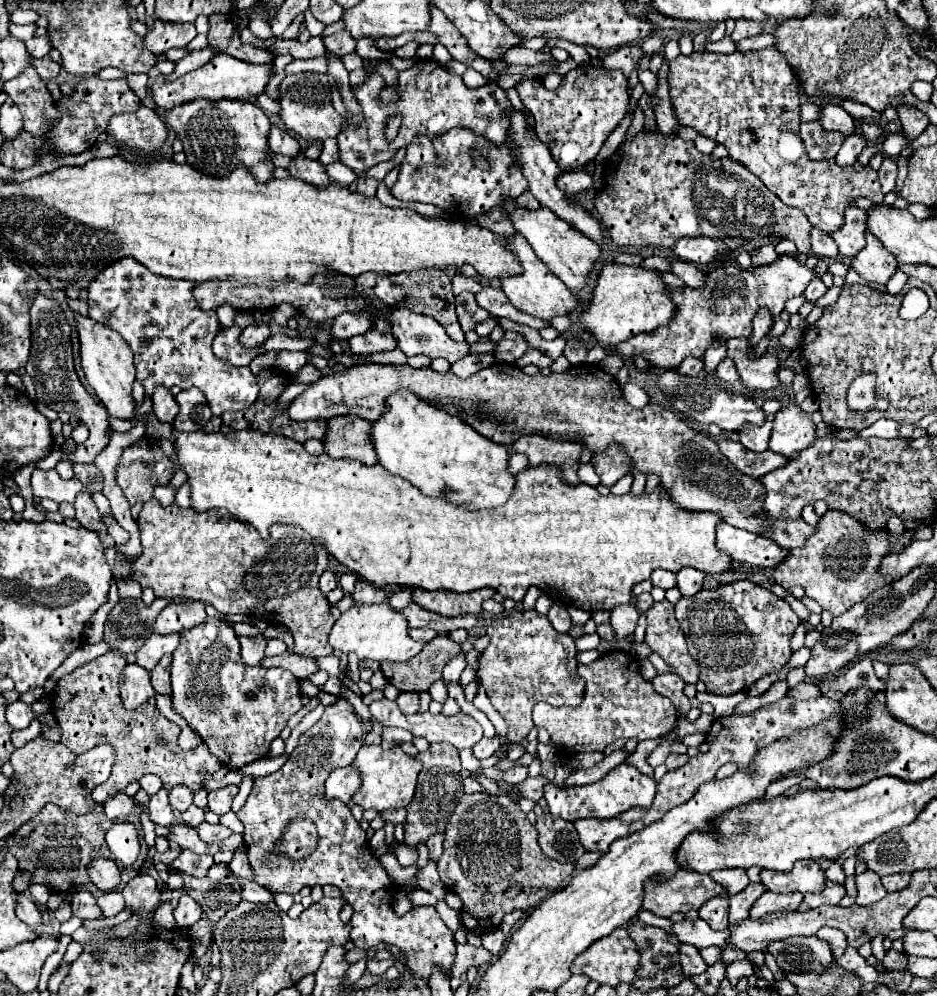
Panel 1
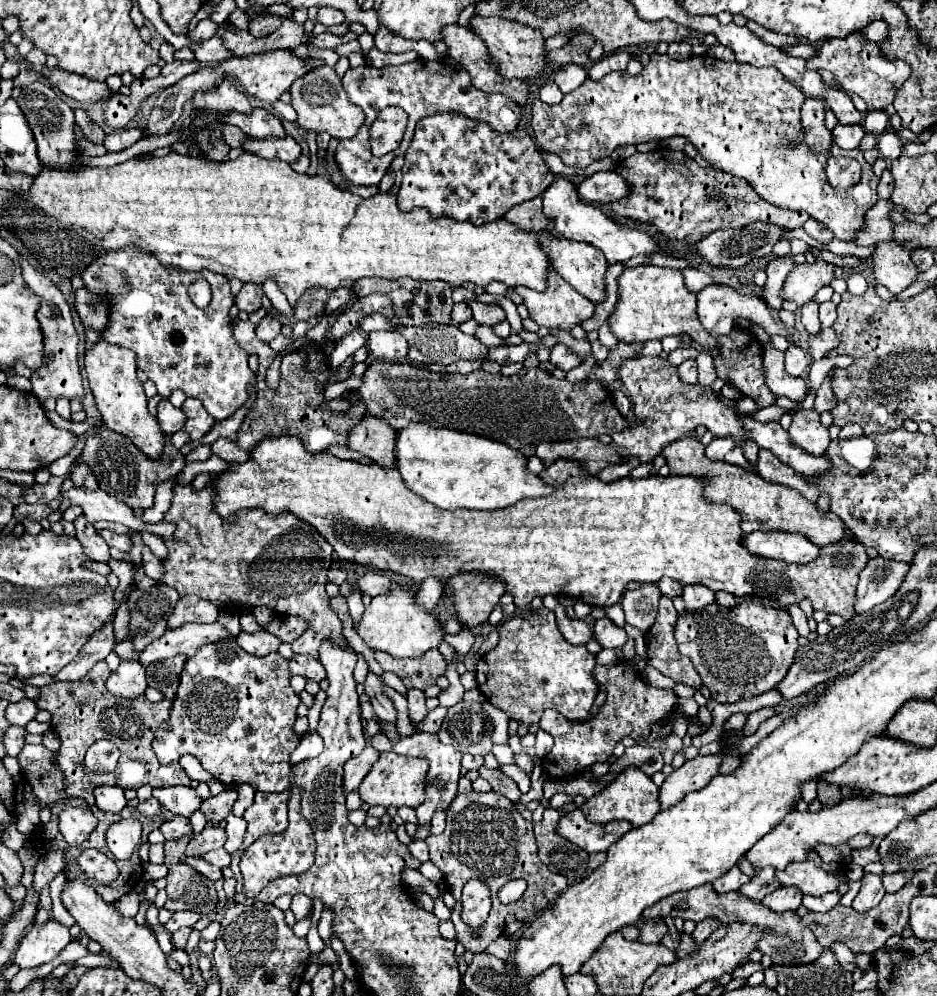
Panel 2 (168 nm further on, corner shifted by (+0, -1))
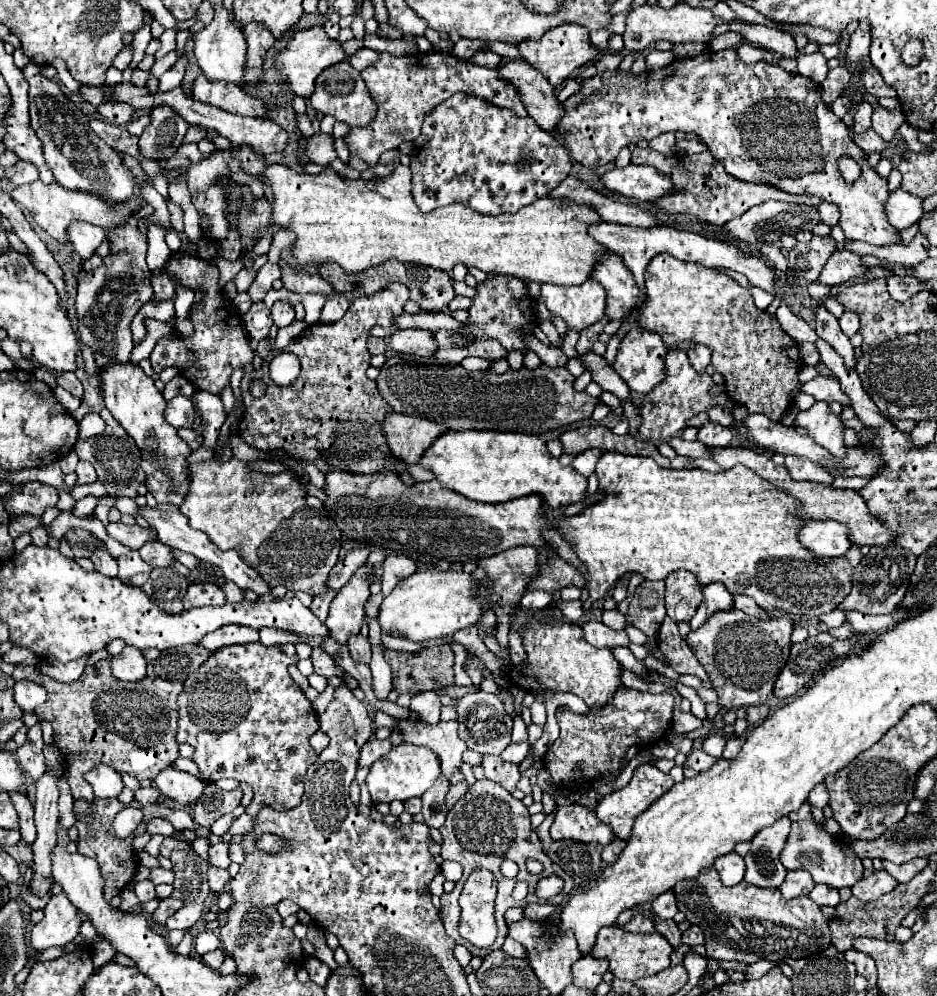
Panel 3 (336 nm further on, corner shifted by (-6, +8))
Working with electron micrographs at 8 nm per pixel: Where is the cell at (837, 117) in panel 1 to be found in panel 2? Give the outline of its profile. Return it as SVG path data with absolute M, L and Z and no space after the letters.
M836 125L834 131L832 131L832 137L834 137L834 143L840 147L840 149L858 149L862 137L864 137L864 127L862 125Z

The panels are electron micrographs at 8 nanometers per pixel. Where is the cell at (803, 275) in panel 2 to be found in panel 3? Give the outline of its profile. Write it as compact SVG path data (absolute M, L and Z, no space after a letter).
M836 250L824 264L824 268L818 276L818 282L826 284L826 286L834 286L834 284L842 284L854 276L862 276L864 272L866 272L866 268L862 266L860 256L856 256L848 250Z

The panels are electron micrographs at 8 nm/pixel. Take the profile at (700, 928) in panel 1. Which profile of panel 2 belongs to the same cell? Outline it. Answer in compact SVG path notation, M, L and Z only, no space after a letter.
M648 919L640 925L640 943L660 943L666 935L666 925L662 919Z

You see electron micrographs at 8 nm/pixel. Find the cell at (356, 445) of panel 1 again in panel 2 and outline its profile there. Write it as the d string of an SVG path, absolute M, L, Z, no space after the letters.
M366 415L348 435L348 447L354 451L360 451L362 455L368 455L374 459L374 463L382 467L394 467L396 465L396 429L386 425L384 419Z

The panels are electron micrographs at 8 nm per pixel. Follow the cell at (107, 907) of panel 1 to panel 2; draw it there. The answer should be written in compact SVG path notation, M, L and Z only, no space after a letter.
M130 891L130 893L126 893L124 897L120 897L120 899L114 903L114 907L116 907L124 917L136 917L138 907L140 907L140 897L138 897L136 891Z

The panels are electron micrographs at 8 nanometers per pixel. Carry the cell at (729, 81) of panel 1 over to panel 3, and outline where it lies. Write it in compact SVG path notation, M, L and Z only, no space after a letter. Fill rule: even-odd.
M726 48L722 52L706 50L696 58L678 58L664 68L646 70L642 74L604 70L592 78L580 80L580 90L572 94L562 108L564 116L560 118L556 132L562 136L570 156L584 166L594 168L608 164L624 146L652 140L664 132L694 132L734 178L764 182L790 194L818 196L824 202L836 204L840 208L838 224L848 240L862 240L876 246L898 242L898 232L890 228L884 214L884 202L888 196L886 178L868 164L866 154L850 140L846 124L836 118L830 108L822 108L822 100L818 100L818 84L806 76L788 74L784 68L768 64L766 60L744 64L734 48ZM844 154L856 158L862 166L862 176L854 184L846 184L840 176L836 162Z

